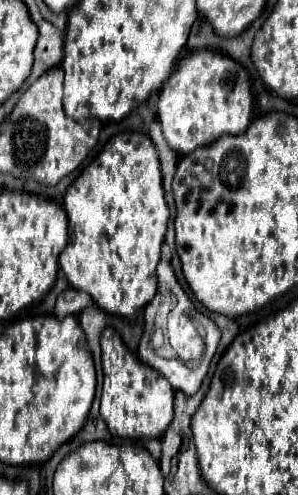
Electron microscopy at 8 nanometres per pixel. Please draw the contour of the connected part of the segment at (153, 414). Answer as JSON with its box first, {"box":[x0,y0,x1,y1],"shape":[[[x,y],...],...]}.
{"box":[101,329,175,439],"shape":[[[105,329],[101,337],[103,349],[103,395],[101,417],[109,431],[125,439],[159,439],[173,419],[175,389],[157,371],[141,363],[121,341],[113,329]]]}

